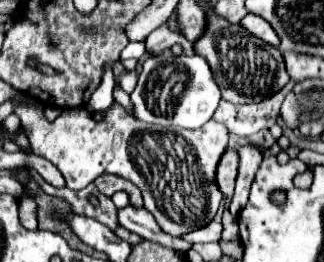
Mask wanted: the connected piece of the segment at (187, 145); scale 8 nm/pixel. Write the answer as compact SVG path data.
M114 102L108 110L94 114L90 114L86 108L62 110L54 122L44 120L40 104L20 104L20 108L16 108L16 116L22 120L22 128L30 140L32 152L50 160L62 172L66 186L70 190L86 188L100 174L118 174L140 188L144 208L152 212L160 228L172 236L184 236L190 230L202 228L204 224L212 222L220 206L222 192L216 184L216 168L220 156L228 148L228 130L224 128L224 124L210 120L196 130L182 130L182 128L164 130L164 128L156 128L154 124L144 124L142 120L136 120L134 116L126 114L126 110L118 102Z

